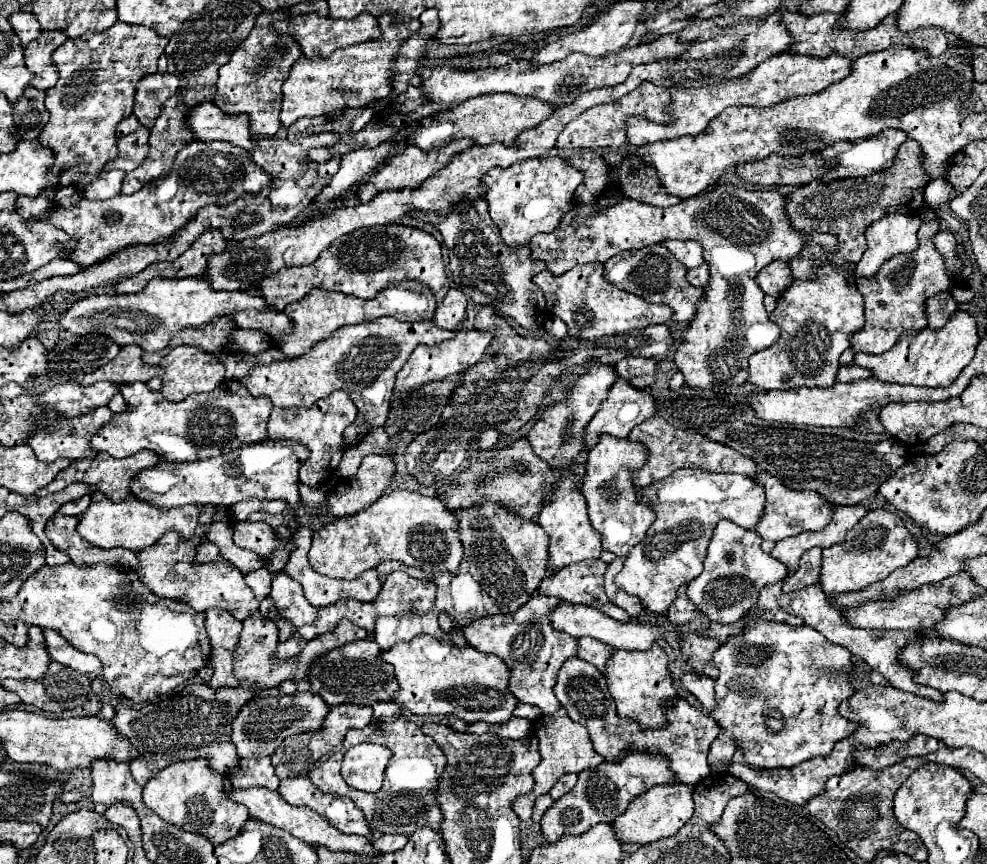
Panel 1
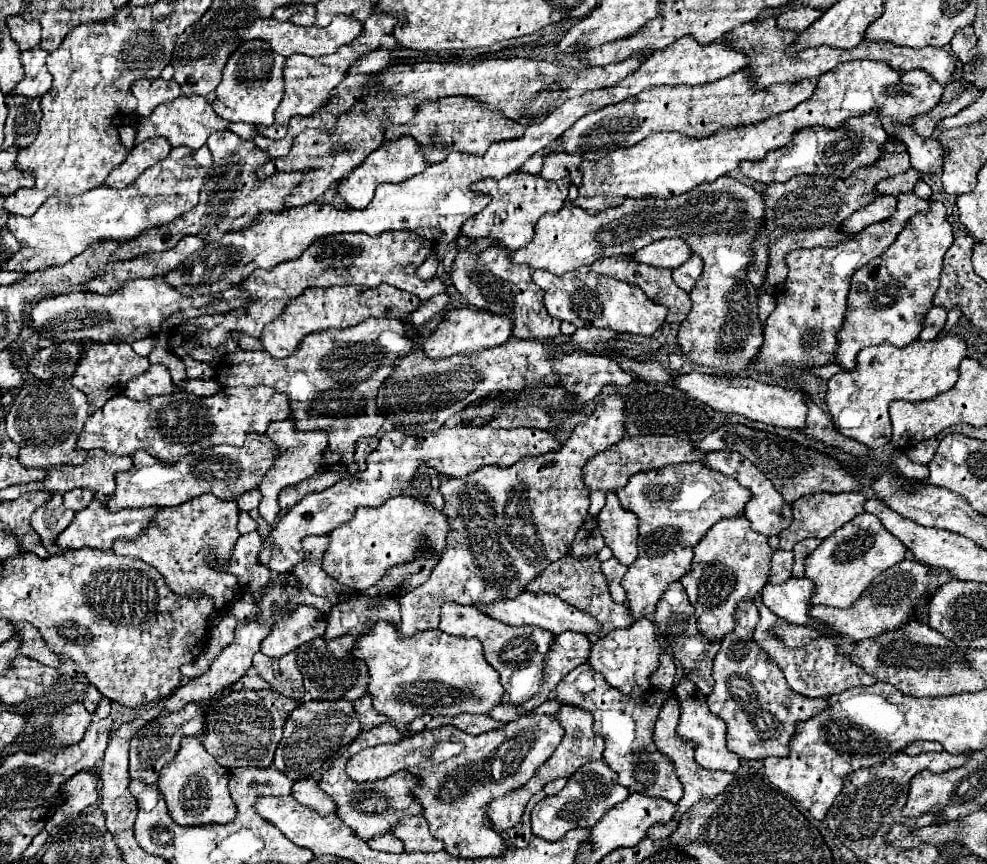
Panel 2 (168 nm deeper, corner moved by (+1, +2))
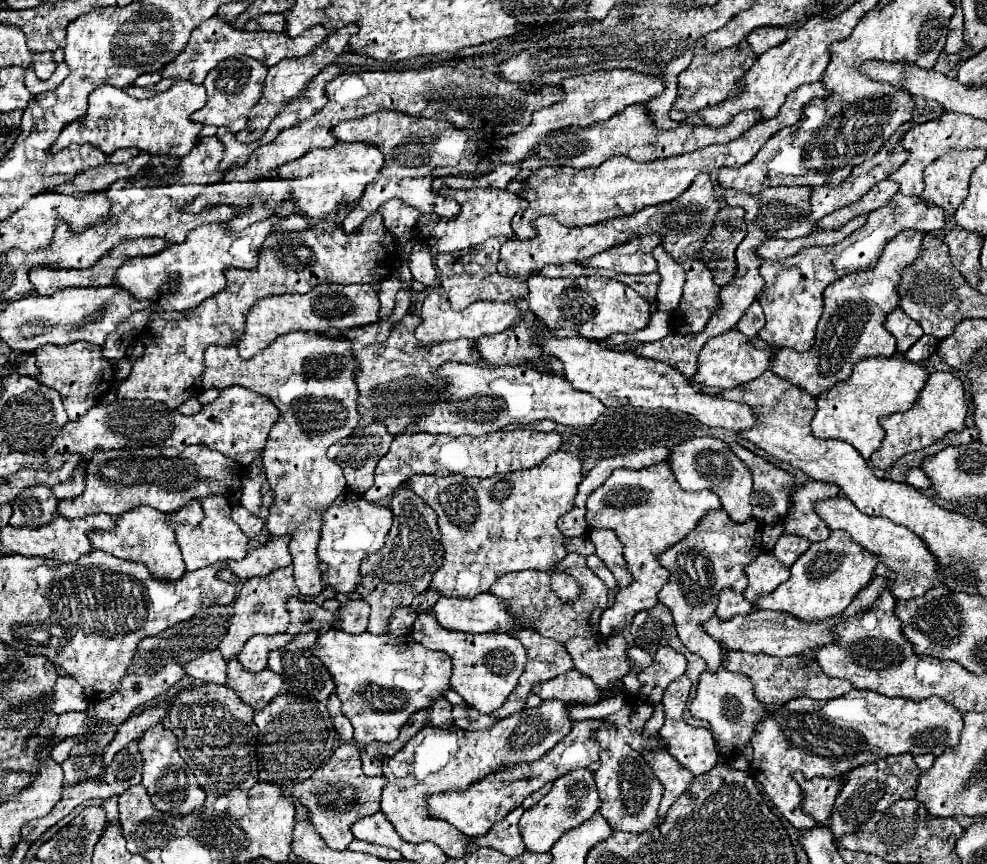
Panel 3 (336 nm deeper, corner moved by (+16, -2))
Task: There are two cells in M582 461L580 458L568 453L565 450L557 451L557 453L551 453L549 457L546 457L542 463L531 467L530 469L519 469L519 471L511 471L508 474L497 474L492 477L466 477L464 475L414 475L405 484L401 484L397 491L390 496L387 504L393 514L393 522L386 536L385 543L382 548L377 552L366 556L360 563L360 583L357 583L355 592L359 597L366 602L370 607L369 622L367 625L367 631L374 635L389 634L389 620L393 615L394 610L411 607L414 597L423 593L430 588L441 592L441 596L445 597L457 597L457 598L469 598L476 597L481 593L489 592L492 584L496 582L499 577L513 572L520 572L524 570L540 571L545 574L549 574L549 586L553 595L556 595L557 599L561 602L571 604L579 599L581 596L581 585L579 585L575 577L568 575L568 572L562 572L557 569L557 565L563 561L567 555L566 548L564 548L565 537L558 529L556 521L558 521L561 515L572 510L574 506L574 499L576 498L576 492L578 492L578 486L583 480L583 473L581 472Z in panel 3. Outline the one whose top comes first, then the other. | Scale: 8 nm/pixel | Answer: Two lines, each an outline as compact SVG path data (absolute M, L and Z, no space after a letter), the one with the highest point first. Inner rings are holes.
M565 450L551 453L542 463L530 469L519 469L508 474L492 477L466 477L464 475L414 475L405 486L422 498L436 512L437 525L444 546L444 562L432 577L430 588L441 592L441 596L469 598L489 592L499 577L524 570L549 574L549 586L553 595L561 602L571 604L581 596L581 585L575 577L557 569L567 555L565 537L556 521L561 515L572 510L578 486L583 480L580 458Z
M401 484L397 491L390 496L387 504L393 514L393 522L386 536L385 543L377 552L366 556L360 563L360 583L357 583L355 592L370 607L367 631L374 635L389 634L389 620L394 610L411 607L414 597L428 589L432 577L440 570L444 562L444 546L437 525L436 512L430 508L422 498L413 494L405 484Z

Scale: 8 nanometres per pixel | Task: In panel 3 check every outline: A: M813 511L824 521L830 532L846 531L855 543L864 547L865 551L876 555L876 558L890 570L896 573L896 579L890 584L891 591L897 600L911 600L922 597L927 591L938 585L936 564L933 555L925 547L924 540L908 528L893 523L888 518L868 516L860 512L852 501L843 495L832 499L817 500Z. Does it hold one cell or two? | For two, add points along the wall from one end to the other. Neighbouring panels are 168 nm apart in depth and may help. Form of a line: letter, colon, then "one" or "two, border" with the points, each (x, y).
A: one

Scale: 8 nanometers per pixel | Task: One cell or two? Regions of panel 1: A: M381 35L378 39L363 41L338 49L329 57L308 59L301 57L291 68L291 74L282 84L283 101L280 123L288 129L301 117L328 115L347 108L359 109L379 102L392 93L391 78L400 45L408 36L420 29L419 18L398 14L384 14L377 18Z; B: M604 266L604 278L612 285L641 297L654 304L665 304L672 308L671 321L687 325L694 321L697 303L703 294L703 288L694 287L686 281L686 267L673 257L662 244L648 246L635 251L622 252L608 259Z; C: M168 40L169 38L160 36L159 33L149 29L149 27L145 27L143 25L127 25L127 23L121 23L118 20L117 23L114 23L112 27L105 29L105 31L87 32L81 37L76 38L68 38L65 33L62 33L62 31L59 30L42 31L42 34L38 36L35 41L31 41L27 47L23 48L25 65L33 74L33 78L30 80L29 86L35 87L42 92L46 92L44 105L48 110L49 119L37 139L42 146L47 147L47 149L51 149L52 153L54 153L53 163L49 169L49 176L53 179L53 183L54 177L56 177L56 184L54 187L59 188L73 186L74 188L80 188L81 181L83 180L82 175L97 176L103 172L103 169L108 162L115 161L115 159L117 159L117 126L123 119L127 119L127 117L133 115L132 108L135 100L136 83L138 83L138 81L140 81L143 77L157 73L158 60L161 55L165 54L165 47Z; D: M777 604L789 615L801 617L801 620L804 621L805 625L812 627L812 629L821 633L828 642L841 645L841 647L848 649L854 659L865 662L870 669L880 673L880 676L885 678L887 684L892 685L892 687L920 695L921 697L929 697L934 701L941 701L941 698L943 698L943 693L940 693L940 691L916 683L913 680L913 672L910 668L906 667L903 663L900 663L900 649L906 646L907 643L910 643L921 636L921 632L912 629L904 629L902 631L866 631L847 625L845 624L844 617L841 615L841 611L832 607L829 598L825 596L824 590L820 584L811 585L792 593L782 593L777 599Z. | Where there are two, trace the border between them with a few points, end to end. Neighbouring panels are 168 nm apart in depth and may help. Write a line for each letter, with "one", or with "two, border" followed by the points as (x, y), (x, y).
A: one
B: one
C: two, border (68, 38), (51, 54), (51, 63), (57, 72), (57, 81), (45, 91)
D: one

